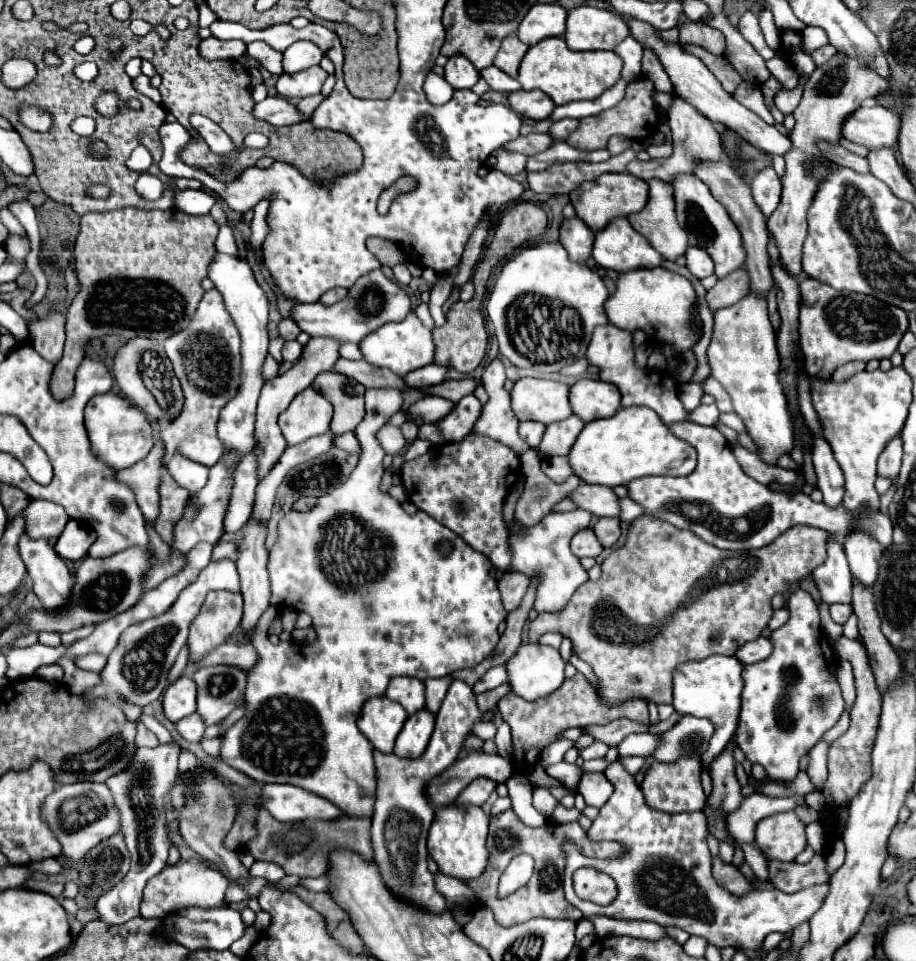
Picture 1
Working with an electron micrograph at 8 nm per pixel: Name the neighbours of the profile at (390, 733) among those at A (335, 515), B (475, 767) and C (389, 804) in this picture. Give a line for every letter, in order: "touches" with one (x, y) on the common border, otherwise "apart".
A: touches (358, 716)
B: apart
C: touches (382, 752)

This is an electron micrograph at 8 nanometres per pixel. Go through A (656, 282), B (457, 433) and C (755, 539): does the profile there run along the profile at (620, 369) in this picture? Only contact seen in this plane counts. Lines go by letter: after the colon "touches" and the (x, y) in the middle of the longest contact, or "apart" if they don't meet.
A: touches (619, 327)
B: apart
C: touches (693, 422)

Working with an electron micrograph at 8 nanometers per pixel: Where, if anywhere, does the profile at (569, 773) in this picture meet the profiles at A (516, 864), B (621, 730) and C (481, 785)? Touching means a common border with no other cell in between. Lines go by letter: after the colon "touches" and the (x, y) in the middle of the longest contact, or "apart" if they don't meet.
A: apart
B: apart
C: apart

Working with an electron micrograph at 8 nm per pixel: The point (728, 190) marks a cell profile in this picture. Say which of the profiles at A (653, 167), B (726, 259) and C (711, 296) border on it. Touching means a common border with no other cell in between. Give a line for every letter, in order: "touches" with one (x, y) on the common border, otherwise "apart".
A: touches (706, 160)
B: touches (726, 213)
C: touches (748, 276)

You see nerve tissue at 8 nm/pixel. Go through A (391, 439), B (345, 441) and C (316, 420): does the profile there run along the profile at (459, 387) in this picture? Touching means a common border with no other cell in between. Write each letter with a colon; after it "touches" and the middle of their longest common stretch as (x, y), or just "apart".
A: apart
B: apart
C: apart

